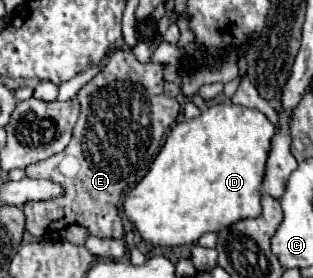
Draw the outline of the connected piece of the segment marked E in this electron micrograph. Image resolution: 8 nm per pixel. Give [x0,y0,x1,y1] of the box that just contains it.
[23,44,179,238]

